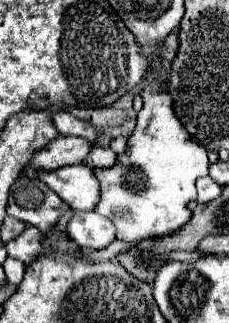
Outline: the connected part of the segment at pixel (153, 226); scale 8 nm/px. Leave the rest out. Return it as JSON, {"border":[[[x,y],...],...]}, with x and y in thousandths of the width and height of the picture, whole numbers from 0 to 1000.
{"border":[[[725,254],[690,266],[629,266],[620,285],[629,328],[603,347],[594,396],[550,440],[541,477],[507,483],[507,508],[480,520],[410,520],[410,545],[437,563],[437,625],[419,632],[419,656],[463,669],[507,700],[507,737],[541,749],[594,749],[620,737],[716,731],[786,700],[803,700],[838,656],[821,650],[821,625],[856,613],[856,557],[908,539],[908,483],[900,464],[812,415],[812,396],[760,365],[760,341],[742,328],[751,303],[725,291]]]}

